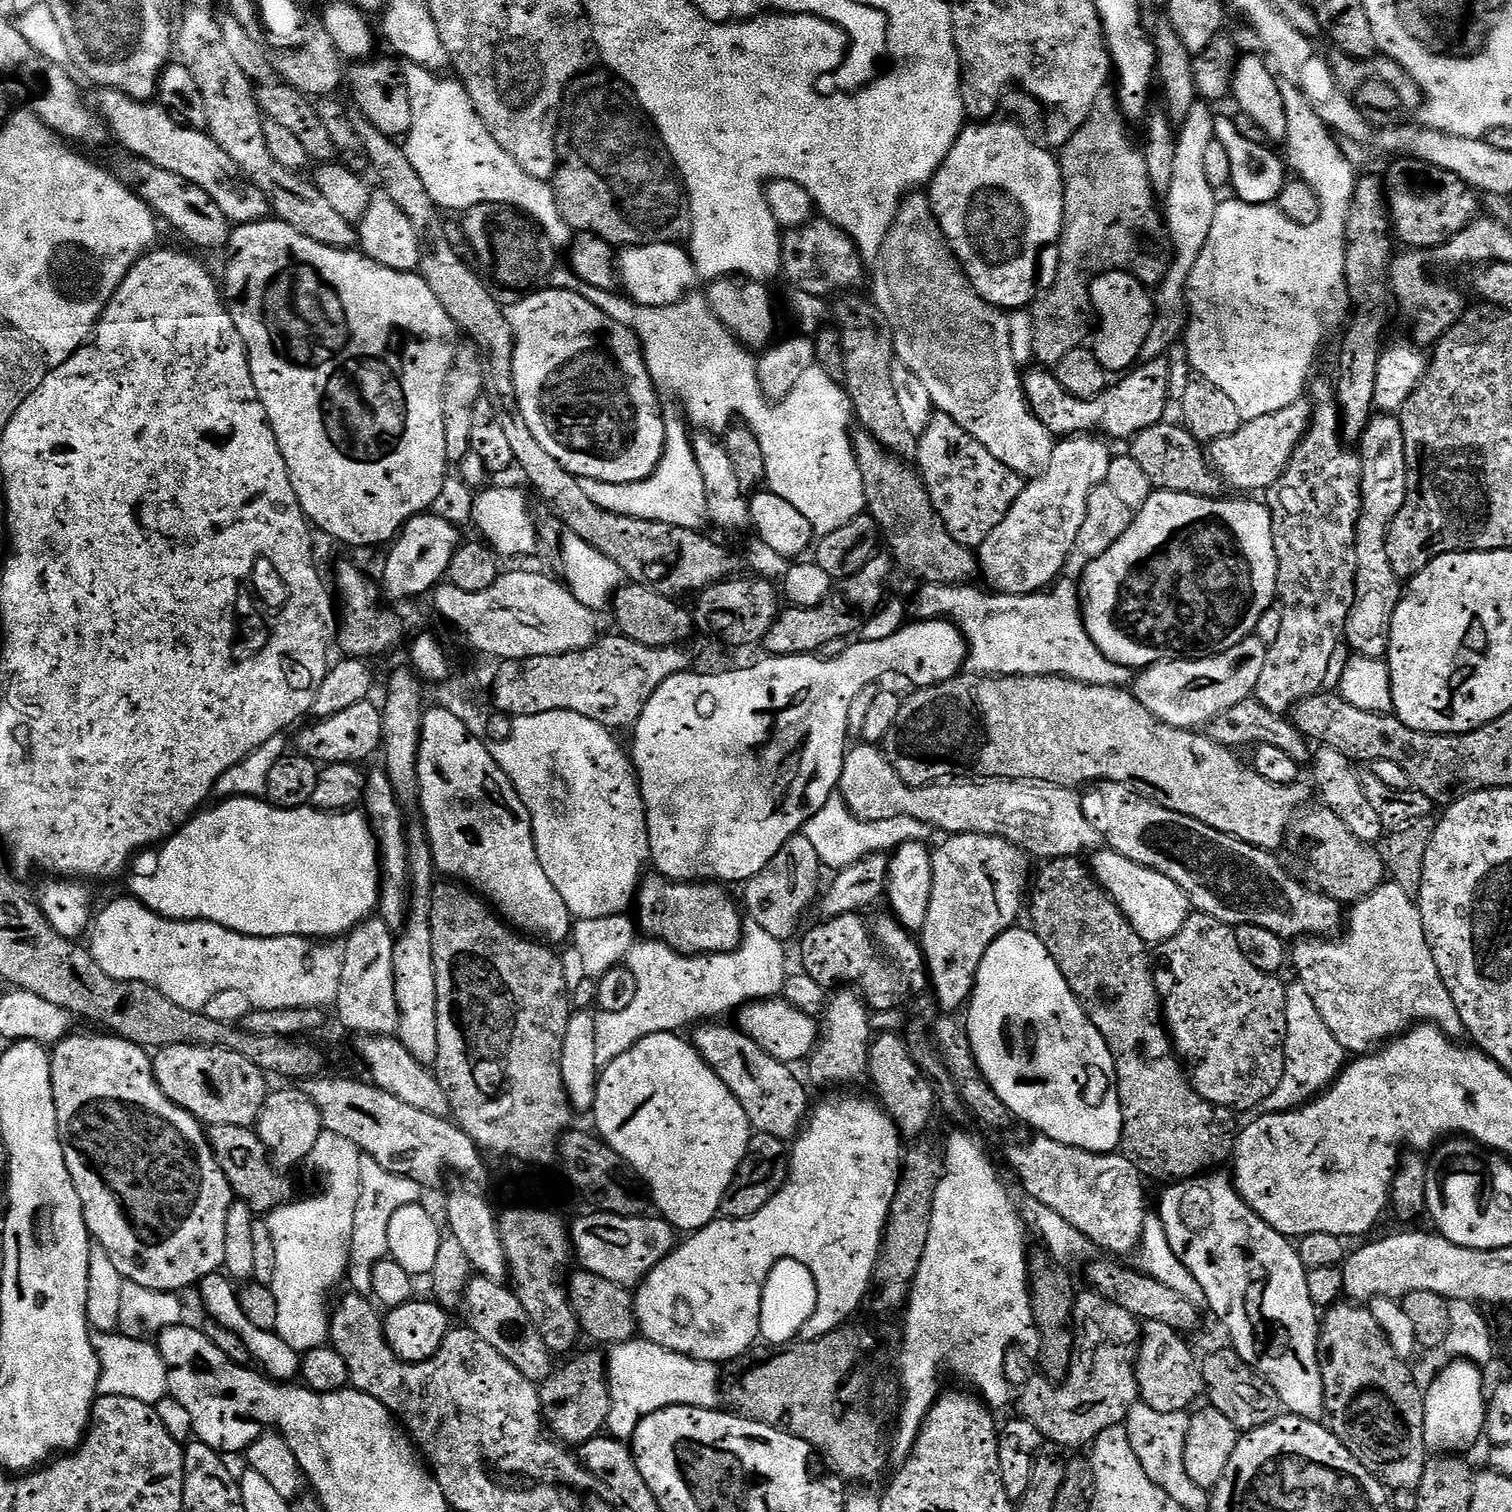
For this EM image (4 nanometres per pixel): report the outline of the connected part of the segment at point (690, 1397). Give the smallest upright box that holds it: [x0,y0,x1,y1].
[606,1338,721,1441]

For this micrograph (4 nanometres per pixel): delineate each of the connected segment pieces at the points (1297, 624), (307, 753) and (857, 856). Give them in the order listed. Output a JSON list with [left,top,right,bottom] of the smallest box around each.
[[1255,380,1364,714],[294,699,384,765],[802,794,934,870]]

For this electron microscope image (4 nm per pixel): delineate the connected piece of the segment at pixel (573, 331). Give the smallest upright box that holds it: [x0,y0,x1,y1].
[506,287,666,484]

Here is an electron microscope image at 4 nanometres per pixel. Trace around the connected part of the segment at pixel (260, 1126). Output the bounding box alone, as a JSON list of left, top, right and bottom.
[254,1087,322,1170]

